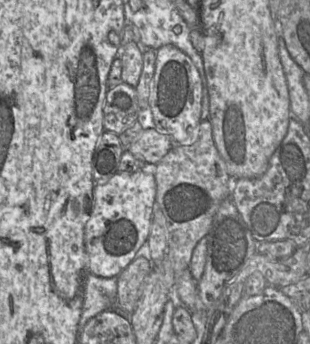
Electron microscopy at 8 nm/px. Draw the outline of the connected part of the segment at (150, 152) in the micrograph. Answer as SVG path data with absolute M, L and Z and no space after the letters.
M156 128L143 129L125 150L140 157L146 163L158 164L175 144L171 138Z

